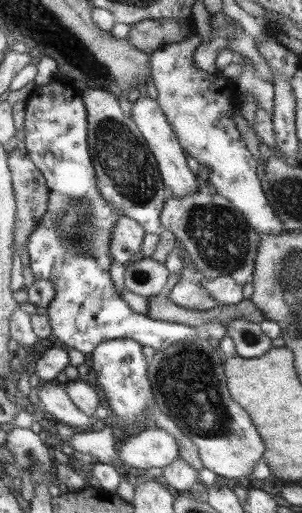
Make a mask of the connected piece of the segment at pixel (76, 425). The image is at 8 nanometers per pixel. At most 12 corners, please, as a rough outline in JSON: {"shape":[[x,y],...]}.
{"shape":[[44,381],[35,390],[44,409],[77,431],[95,429],[64,385]]}

